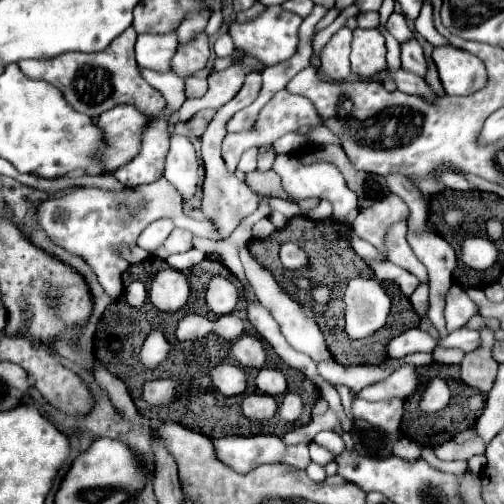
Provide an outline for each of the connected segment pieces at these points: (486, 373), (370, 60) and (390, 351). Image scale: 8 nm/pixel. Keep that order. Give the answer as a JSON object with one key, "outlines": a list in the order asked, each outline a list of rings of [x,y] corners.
{"outlines":[[[[481,329],[481,345],[479,349],[467,353],[461,361],[461,381],[471,385],[477,391],[489,393],[495,385],[497,377],[497,367],[499,363],[491,355],[491,347],[495,343],[493,331]]],[[[355,29],[351,43],[351,73],[373,79],[385,69],[385,39],[377,29]]],[[[415,327],[415,329],[409,329],[409,331],[401,333],[399,337],[395,337],[387,347],[387,355],[389,355],[389,359],[397,359],[397,357],[415,353],[415,351],[431,353],[435,349],[435,345],[437,345],[437,341],[427,331],[421,331],[419,327]]]]}

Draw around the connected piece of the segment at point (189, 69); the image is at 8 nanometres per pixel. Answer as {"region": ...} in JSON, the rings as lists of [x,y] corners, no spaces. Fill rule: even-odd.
{"region":[[[201,32],[195,36],[195,39],[191,43],[181,45],[177,49],[175,57],[171,59],[171,69],[185,79],[191,73],[203,69],[207,65],[207,59],[210,58],[210,54],[209,37],[205,32]]]}

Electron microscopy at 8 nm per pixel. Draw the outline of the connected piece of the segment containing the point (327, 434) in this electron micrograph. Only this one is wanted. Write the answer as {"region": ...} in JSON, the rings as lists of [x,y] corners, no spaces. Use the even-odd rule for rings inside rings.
{"region":[[[321,431],[321,433],[315,435],[313,441],[315,441],[317,445],[329,449],[335,457],[339,457],[339,455],[345,451],[345,443],[343,443],[343,439],[341,439],[337,433],[333,433],[333,431]]]}

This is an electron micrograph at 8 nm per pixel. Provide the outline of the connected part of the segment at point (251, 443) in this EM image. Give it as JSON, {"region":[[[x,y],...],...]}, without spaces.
{"region":[[[275,435],[211,437],[211,443],[217,459],[241,475],[263,463],[289,463],[297,469],[305,469],[311,461],[307,443],[285,447]]]}

